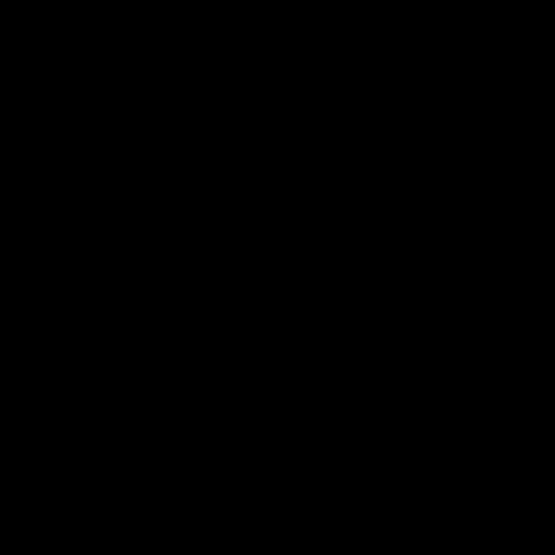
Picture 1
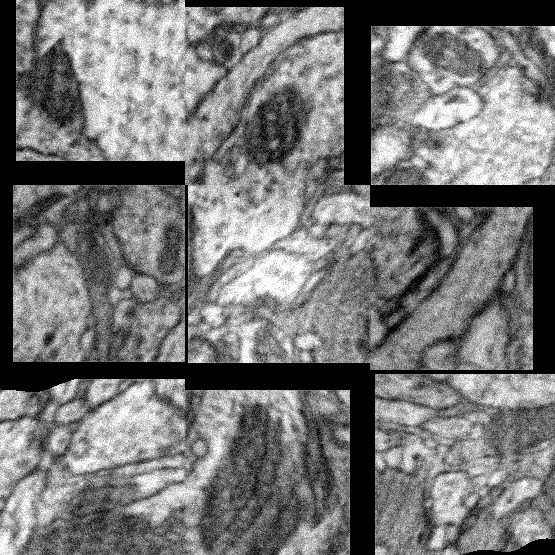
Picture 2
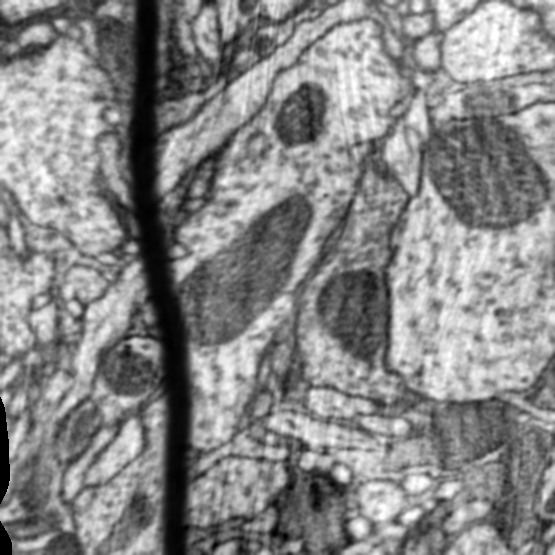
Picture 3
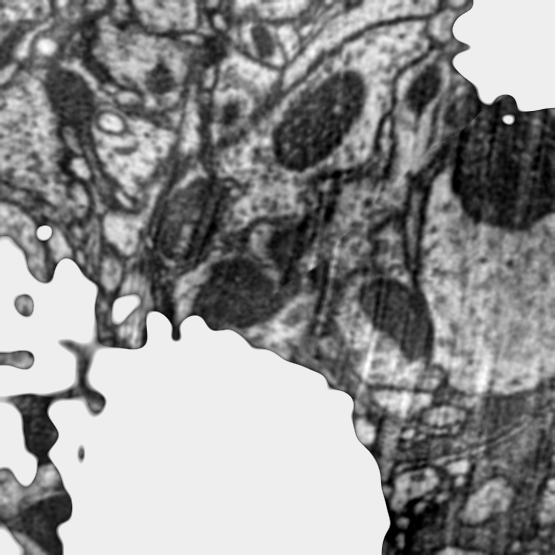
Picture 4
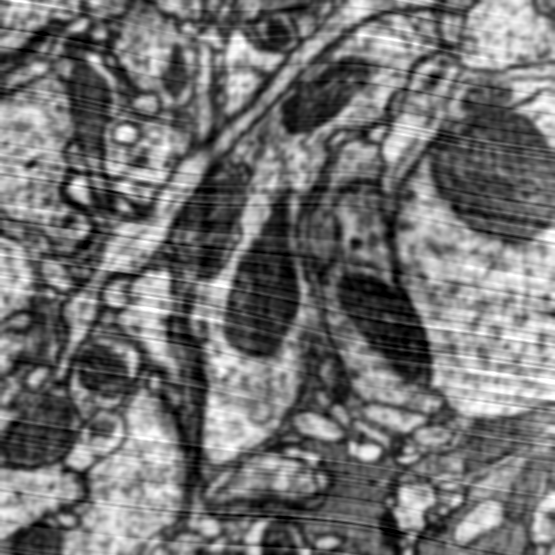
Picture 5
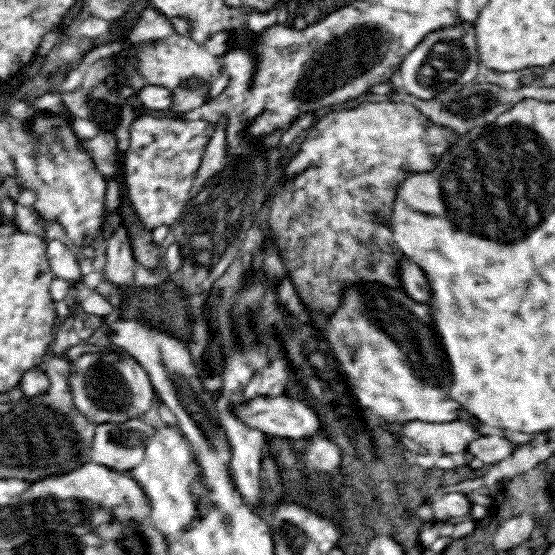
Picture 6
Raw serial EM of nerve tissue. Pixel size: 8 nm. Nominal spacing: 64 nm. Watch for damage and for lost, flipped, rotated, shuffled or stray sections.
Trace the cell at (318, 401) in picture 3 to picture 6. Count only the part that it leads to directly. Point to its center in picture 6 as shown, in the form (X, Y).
(452, 438)

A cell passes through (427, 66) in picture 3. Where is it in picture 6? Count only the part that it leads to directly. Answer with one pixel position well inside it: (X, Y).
(474, 0)

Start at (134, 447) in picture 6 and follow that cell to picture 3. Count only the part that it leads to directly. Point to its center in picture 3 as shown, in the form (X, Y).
(120, 452)

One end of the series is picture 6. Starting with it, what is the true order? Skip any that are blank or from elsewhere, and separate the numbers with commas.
6, 4, 5, 2, 3

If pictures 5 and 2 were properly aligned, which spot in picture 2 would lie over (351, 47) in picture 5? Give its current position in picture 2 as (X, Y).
(290, 69)

